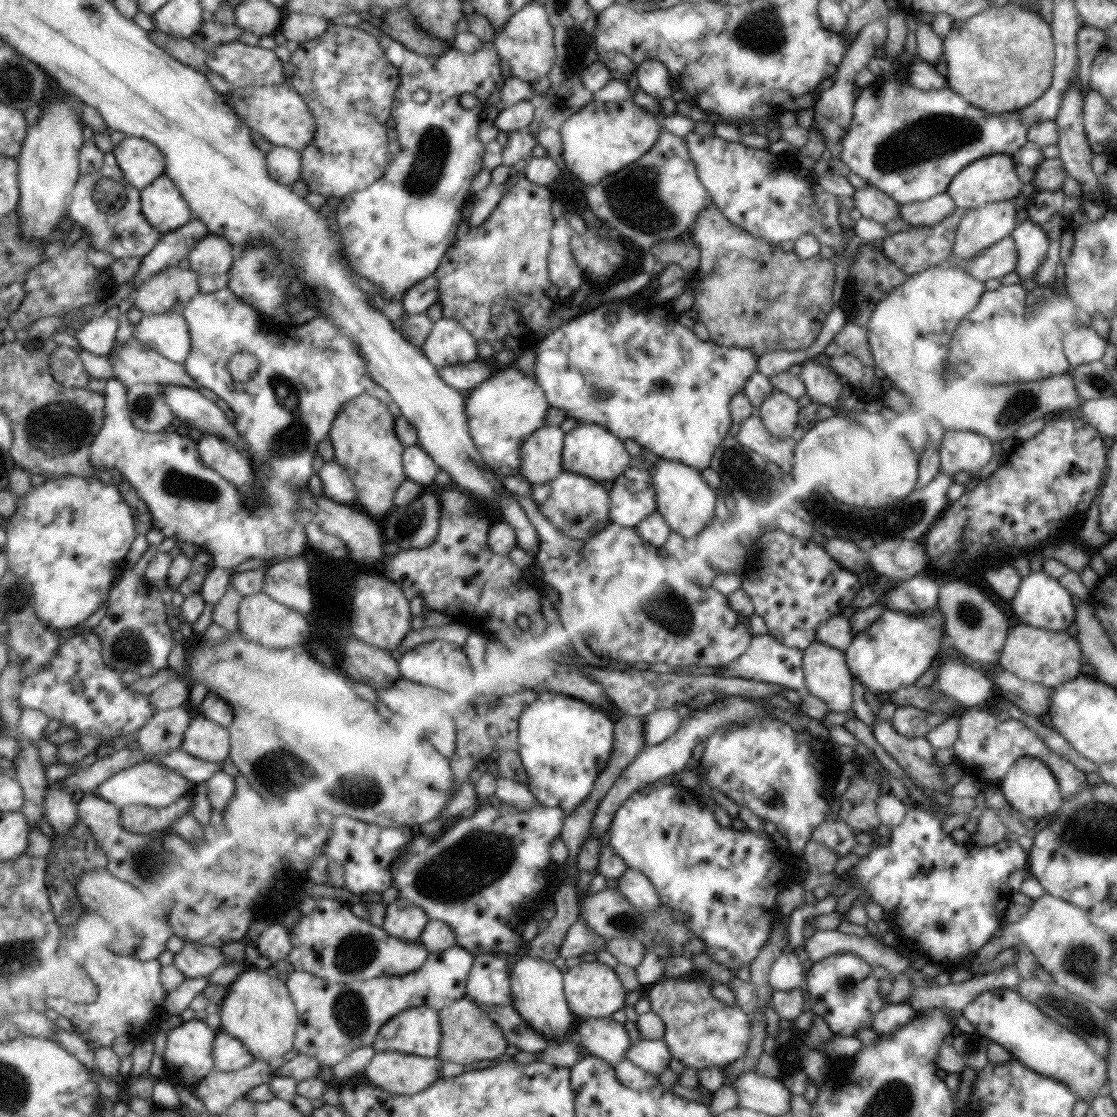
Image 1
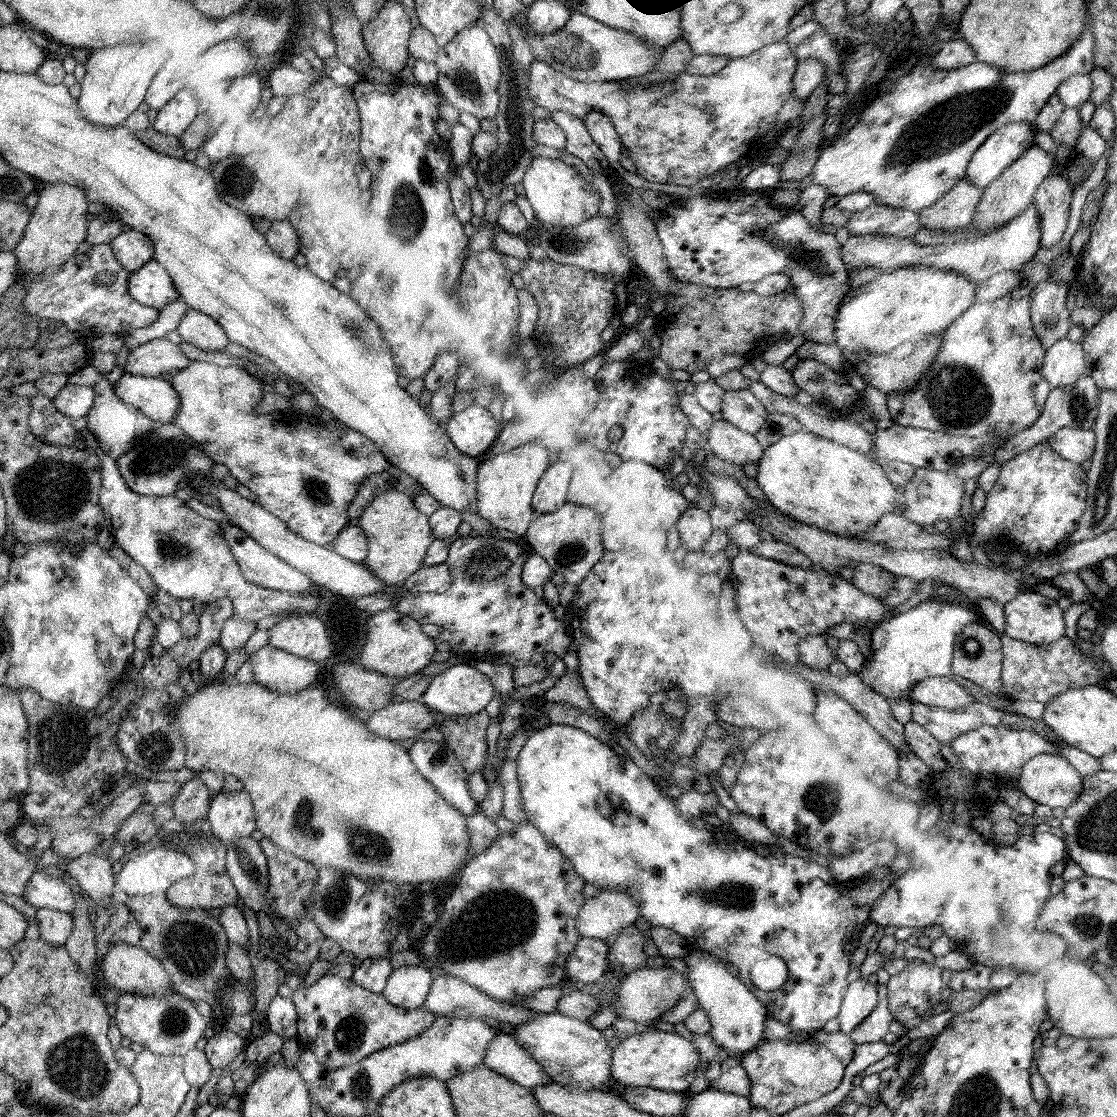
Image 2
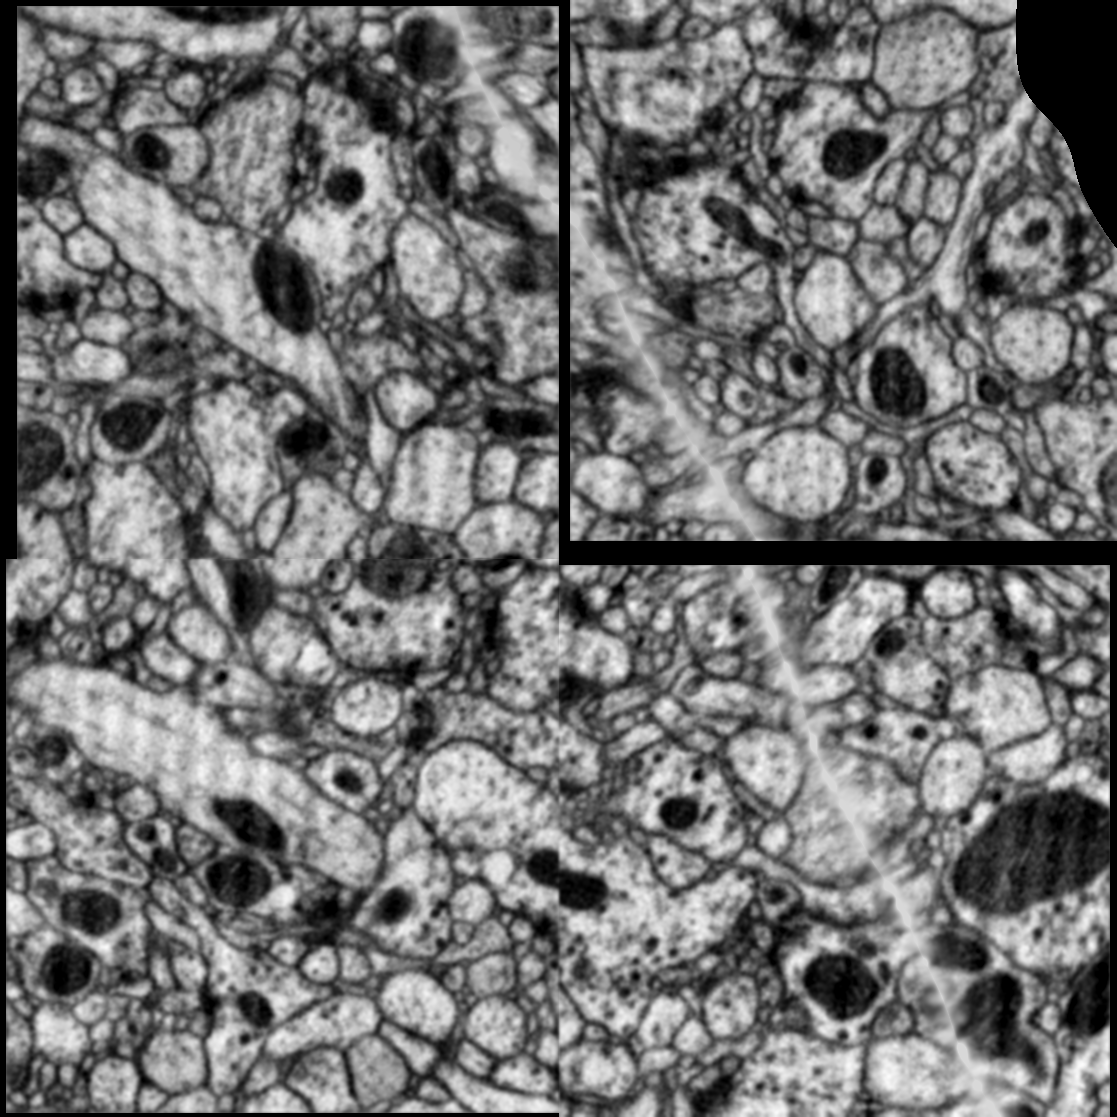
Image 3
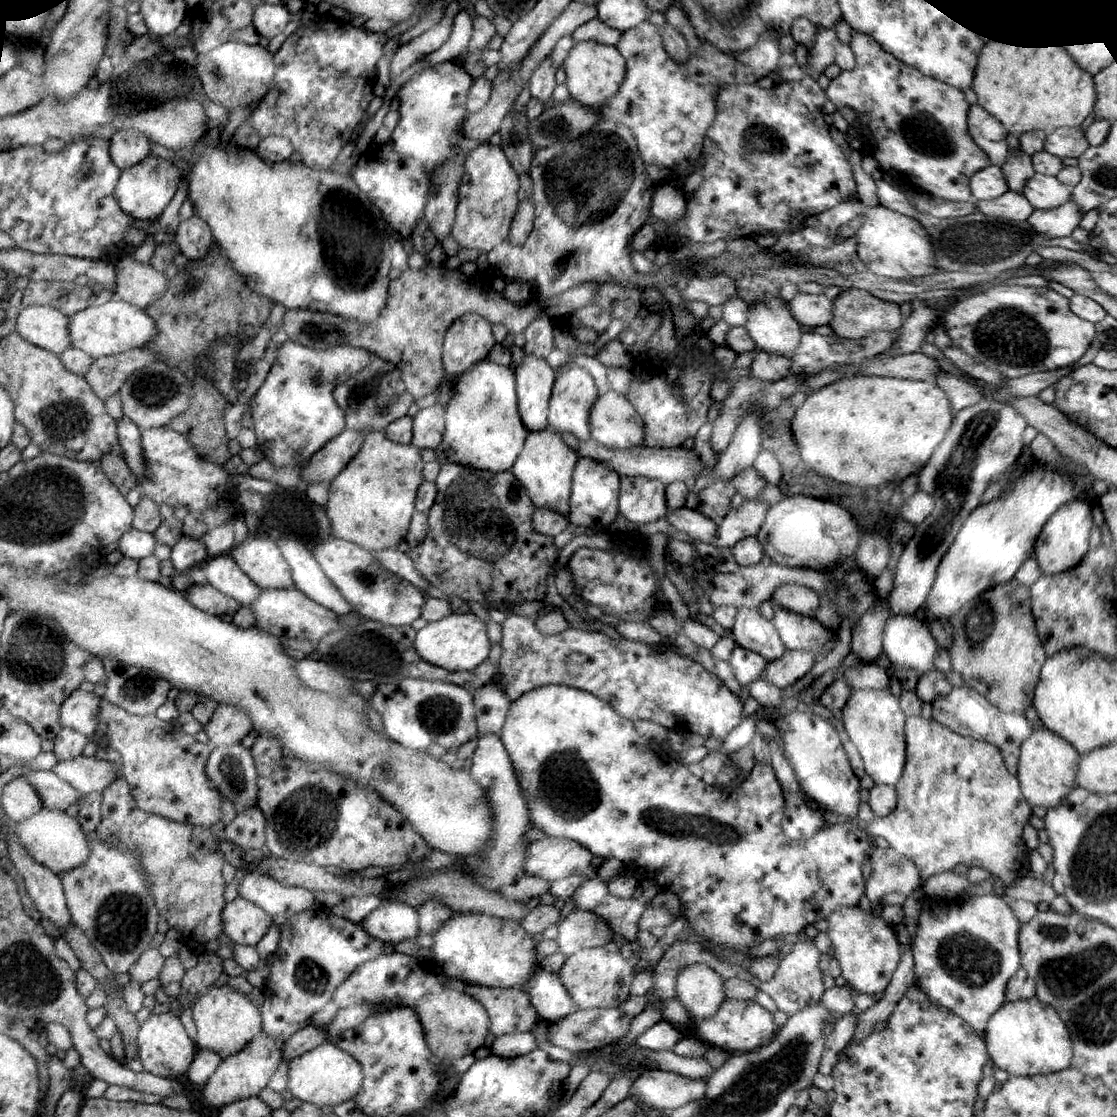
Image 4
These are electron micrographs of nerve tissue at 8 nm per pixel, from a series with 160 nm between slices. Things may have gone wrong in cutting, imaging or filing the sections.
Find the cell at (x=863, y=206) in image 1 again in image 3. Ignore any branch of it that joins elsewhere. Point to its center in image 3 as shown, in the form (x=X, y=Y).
(x=837, y=237)

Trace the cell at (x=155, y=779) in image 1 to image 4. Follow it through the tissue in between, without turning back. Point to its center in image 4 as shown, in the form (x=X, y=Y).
(x=89, y=774)

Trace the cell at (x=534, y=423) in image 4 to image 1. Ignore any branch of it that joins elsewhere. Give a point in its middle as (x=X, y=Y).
(x=542, y=462)

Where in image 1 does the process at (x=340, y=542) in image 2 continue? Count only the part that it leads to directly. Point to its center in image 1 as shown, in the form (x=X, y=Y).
(x=338, y=485)

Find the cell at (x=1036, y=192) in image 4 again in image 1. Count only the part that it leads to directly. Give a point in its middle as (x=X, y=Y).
(x=1032, y=244)

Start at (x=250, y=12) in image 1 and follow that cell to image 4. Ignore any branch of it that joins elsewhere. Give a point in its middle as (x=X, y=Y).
(x=272, y=21)

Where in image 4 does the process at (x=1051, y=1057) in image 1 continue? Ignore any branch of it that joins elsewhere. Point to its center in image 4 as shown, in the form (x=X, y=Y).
(x=1027, y=1038)

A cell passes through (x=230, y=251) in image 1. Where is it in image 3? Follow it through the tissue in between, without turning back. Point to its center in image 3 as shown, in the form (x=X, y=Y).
(x=145, y=293)

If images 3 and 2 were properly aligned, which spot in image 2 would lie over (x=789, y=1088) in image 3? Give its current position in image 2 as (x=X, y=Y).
(x=975, y=1038)

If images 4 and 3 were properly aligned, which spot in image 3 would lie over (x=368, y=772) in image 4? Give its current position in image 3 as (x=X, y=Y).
(x=290, y=833)

